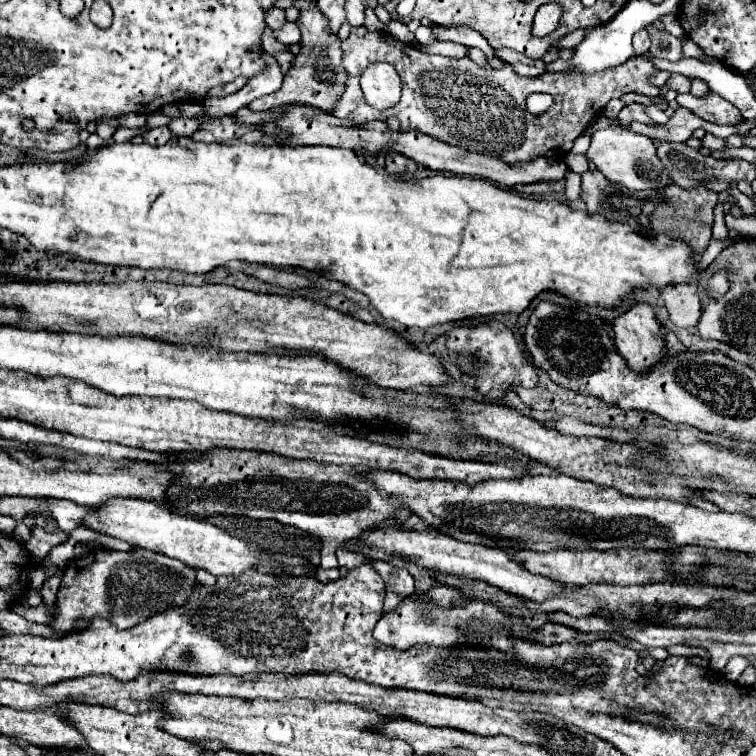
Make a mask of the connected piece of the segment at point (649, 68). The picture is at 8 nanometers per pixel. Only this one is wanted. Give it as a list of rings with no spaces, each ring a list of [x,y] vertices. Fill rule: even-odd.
[[[352,27],[350,37],[342,41],[342,61],[344,69],[348,71],[348,85],[342,99],[336,103],[336,117],[344,117],[354,125],[362,125],[376,119],[384,121],[394,113],[392,109],[406,109],[408,127],[416,127],[422,133],[428,133],[448,145],[498,157],[508,165],[532,161],[536,157],[562,159],[572,149],[574,139],[586,131],[586,127],[594,117],[598,117],[598,111],[602,111],[610,99],[622,97],[630,91],[650,97],[660,93],[658,87],[648,85],[648,77],[656,69],[642,57],[588,77],[564,77],[564,73],[522,77],[516,75],[510,65],[492,69],[490,65],[480,67],[468,57],[452,59],[442,55],[428,55],[418,47],[396,41],[388,33],[368,33],[364,27]],[[374,61],[392,63],[402,79],[402,99],[394,107],[380,113],[374,113],[374,109],[366,103],[358,85],[358,77]],[[530,93],[550,93],[556,97],[554,105],[534,119],[516,119],[516,115],[524,115],[526,97]]]

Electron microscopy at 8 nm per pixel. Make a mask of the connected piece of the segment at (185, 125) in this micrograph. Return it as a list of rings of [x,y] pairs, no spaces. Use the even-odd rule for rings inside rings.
[[[172,119],[168,123],[168,129],[174,137],[190,137],[200,125],[200,119]]]

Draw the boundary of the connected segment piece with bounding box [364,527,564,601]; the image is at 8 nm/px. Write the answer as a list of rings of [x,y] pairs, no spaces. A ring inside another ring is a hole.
[[[396,527],[370,529],[368,537],[364,539],[364,545],[376,545],[376,547],[386,549],[388,553],[398,553],[402,557],[414,559],[422,567],[438,569],[444,573],[452,573],[452,575],[460,575],[460,577],[468,577],[468,579],[476,579],[476,581],[484,581],[484,583],[490,583],[502,591],[508,591],[512,595],[532,599],[532,601],[542,601],[550,593],[564,591],[564,585],[554,583],[546,577],[528,573],[524,569],[524,565],[512,561],[508,557],[508,553],[504,553],[504,549],[500,549],[500,547],[464,543],[464,541],[458,541],[450,535],[436,533],[434,529],[426,529],[426,531],[404,531],[404,529],[396,529]]]

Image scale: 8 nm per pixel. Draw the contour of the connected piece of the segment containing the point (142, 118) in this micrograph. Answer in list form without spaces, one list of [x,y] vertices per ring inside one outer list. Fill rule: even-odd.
[[[130,113],[130,115],[124,115],[118,119],[122,127],[144,127],[146,125],[146,115],[136,115],[136,113]]]

